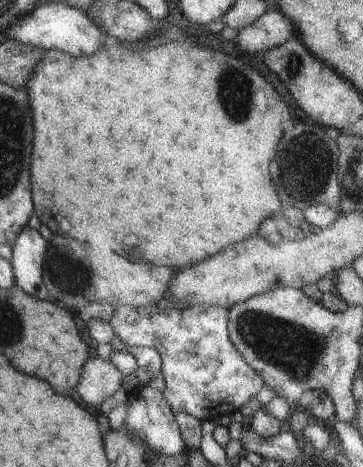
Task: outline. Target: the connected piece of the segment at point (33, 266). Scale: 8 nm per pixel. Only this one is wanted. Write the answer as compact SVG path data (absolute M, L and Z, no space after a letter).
M28 226L16 234L10 245L11 256L8 261L13 271L14 285L36 299L49 299L40 277L40 264L47 245L37 229Z

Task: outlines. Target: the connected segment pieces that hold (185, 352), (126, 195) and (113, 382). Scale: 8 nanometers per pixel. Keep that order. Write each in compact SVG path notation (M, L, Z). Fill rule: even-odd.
M155 304L142 307L119 305L114 307L107 323L112 334L123 344L139 348L153 347L156 350L160 356L160 373L164 380L162 393L173 414L184 413L200 421L218 422L221 416L229 417L229 414L237 411L264 385L262 378L231 344L226 329L226 308L219 305L191 305L184 309L165 307L163 310Z
M177 39L175 42L165 42L165 44L159 44L159 46L153 46L153 48L139 48L139 50L131 50L131 48L123 48L123 46L113 46L111 50L107 48L99 48L99 52L91 54L91 56L67 56L65 52L57 52L57 50L47 50L39 64L35 66L35 70L31 72L31 78L27 80L27 98L29 98L29 108L31 108L31 118L33 118L33 150L31 150L31 168L29 168L29 180L31 180L31 196L33 196L33 206L35 206L35 214L37 218L41 220L41 224L45 224L53 234L65 234L65 236L71 236L71 240L79 240L79 244L99 244L99 248L111 248L111 252L123 252L123 256L127 256L127 260L141 260L141 262L147 262L147 264L155 264L155 266L171 266L171 268L185 268L187 264L195 264L195 262L201 262L203 259L209 258L219 251L222 251L225 247L229 247L232 244L238 243L240 240L246 239L248 236L254 235L262 224L262 221L268 217L281 216L281 208L283 203L277 196L274 184L269 178L270 174L267 172L267 164L271 162L271 158L275 156L275 148L277 148L277 142L283 134L283 124L289 120L289 112L287 112L287 106L279 100L278 93L273 89L271 92L271 85L263 79L255 70L251 69L246 60L242 57L229 56L223 52L215 51L209 47L202 45L195 45L189 40ZM143 110L145 110L145 116L151 116L151 124L149 126L133 126L129 124L131 120L137 120L137 116L141 114L141 120L143 120ZM77 190L81 192L79 198L77 196ZM71 202L77 202L79 206L71 206Z
M97 355L94 358L88 356L83 361L74 388L85 404L99 408L101 402L119 388L121 379L121 372L109 361Z

